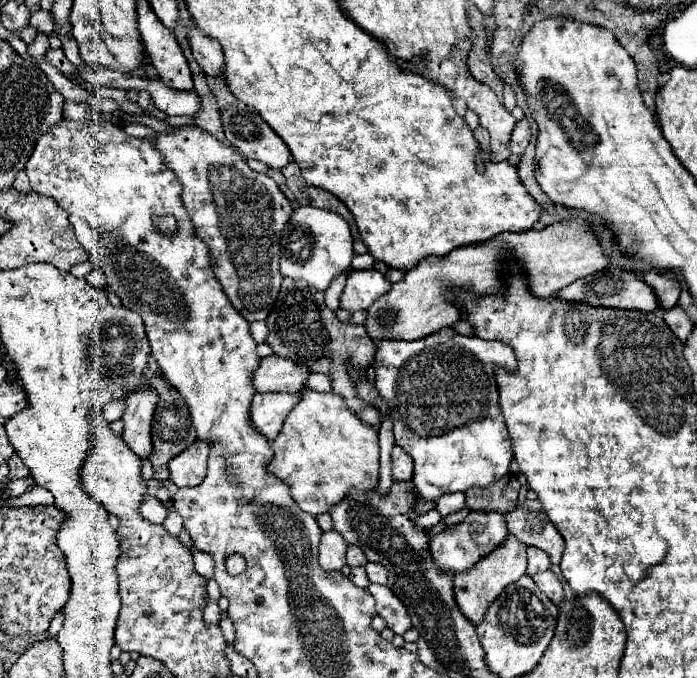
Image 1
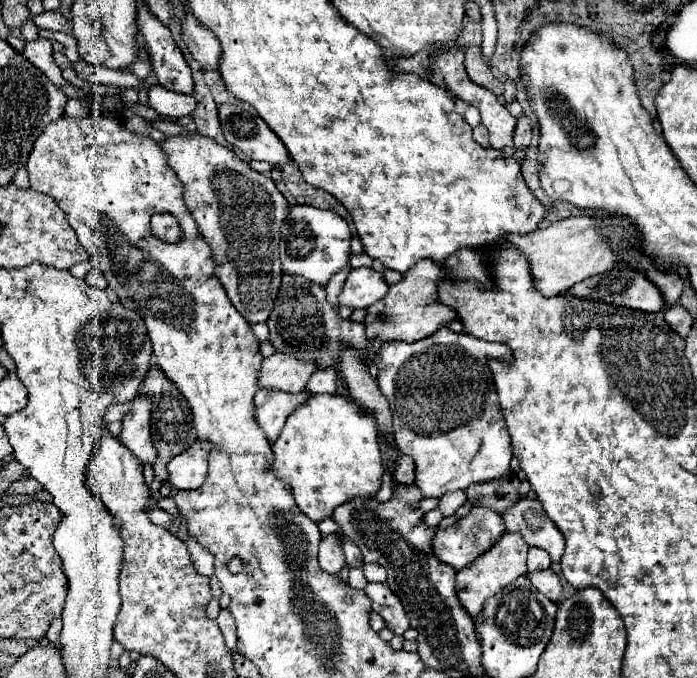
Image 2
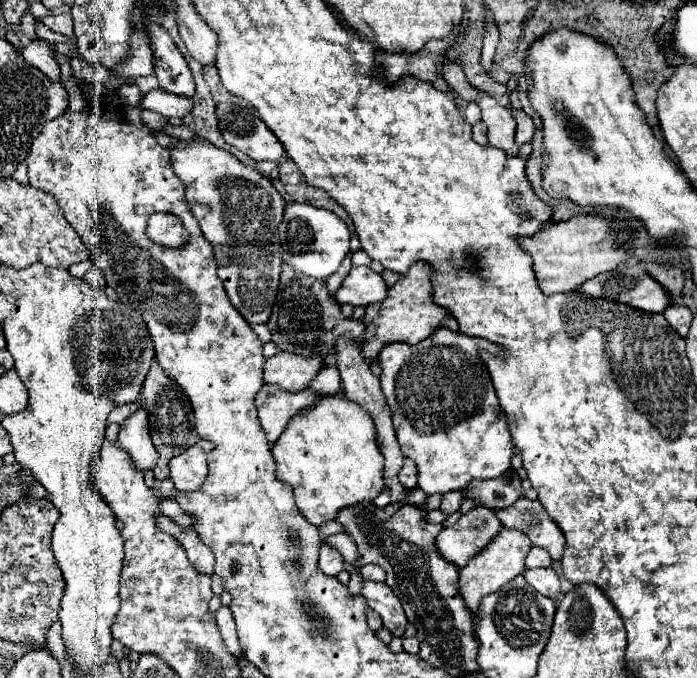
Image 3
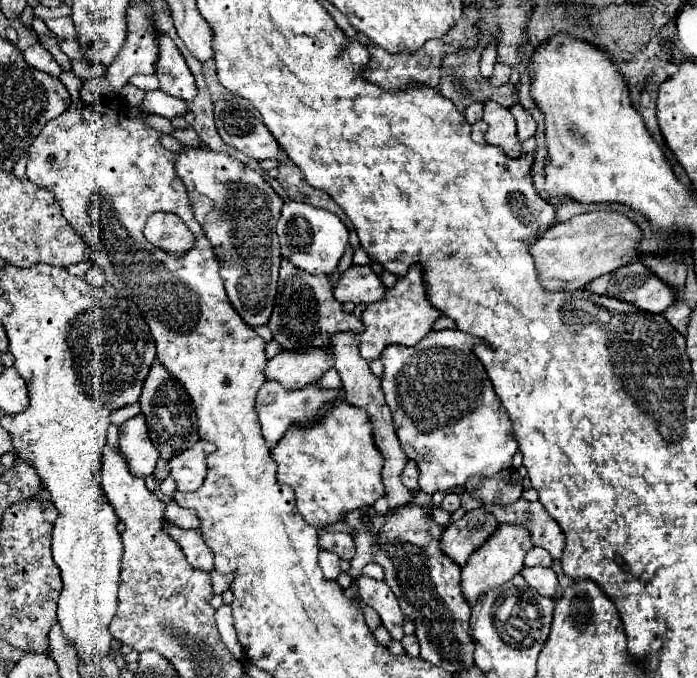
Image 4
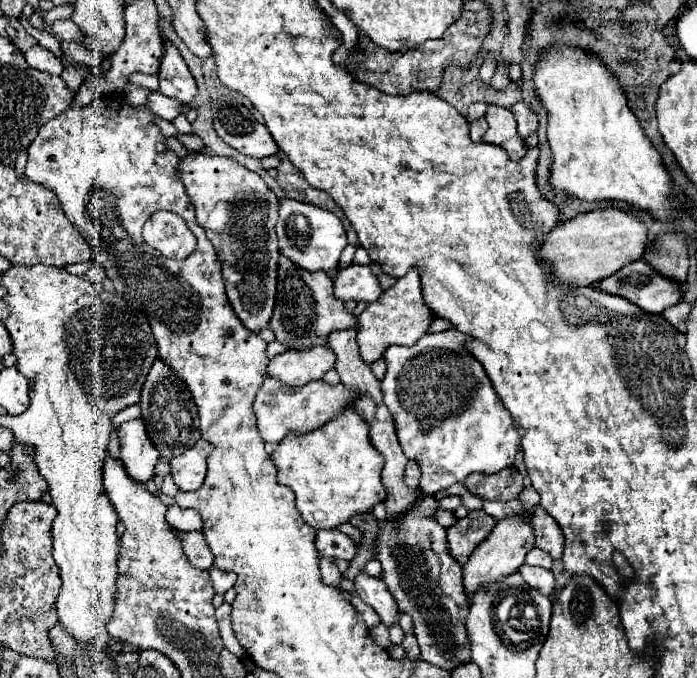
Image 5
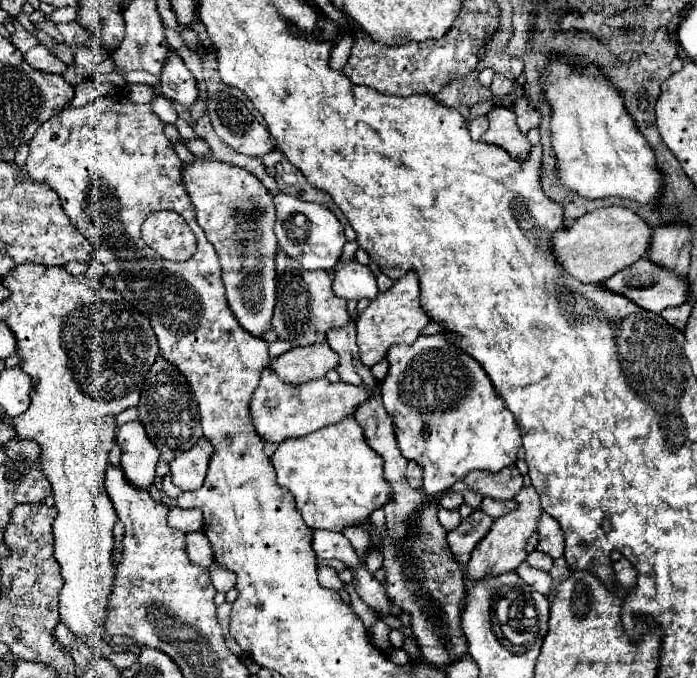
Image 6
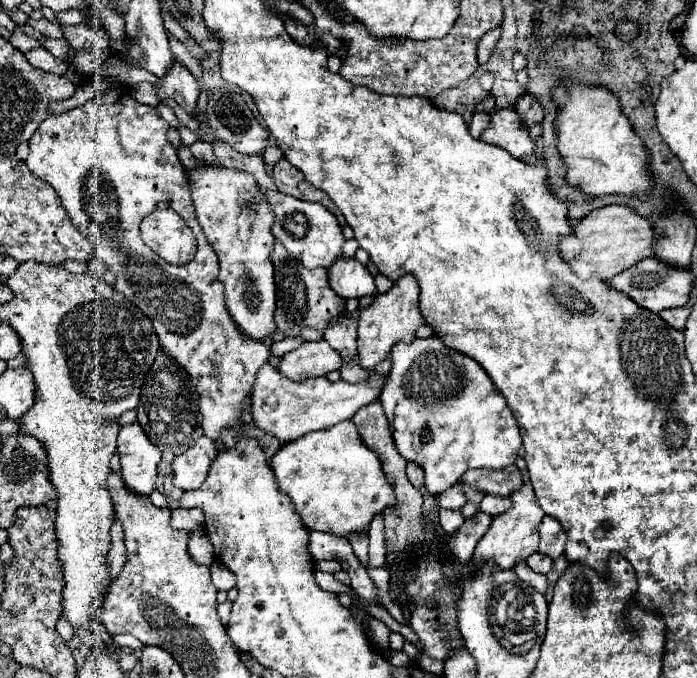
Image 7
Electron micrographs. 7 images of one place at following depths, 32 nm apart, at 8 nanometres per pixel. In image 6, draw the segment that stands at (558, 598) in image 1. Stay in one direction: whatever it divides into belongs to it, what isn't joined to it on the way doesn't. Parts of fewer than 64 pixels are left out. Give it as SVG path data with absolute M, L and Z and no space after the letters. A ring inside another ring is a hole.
M524 562L516 568L516 574L540 594L548 594L550 588L552 588L552 578L550 578L548 572L540 572L540 570L524 564Z

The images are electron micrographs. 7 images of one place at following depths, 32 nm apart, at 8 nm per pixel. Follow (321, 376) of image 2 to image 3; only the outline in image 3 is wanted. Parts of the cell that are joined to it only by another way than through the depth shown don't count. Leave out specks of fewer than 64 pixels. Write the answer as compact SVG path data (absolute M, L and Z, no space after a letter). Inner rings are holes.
M328 366L324 372L320 372L320 376L316 380L312 380L310 386L318 388L318 392L324 392L324 394L338 394L340 392L340 376L336 372L336 366Z

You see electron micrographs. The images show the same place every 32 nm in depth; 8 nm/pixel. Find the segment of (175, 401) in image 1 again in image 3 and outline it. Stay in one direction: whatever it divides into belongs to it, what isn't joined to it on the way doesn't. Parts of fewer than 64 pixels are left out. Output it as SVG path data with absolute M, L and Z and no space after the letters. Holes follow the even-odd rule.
M158 362L152 364L142 392L140 392L140 402L148 412L148 424L150 424L150 438L158 450L158 464L154 468L154 476L156 480L166 480L170 470L168 470L168 462L178 456L180 452L184 452L186 448L190 448L192 444L198 442L198 434L196 434L196 426L194 426L194 412L190 406L188 396L178 388L178 384L162 370L162 366Z

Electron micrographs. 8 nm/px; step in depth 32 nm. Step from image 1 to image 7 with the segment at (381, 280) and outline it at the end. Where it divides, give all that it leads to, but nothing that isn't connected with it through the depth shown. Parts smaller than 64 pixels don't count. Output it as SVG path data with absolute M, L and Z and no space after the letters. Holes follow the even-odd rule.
M342 254L336 256L334 264L326 270L326 274L330 288L344 300L362 298L366 294L376 292L372 274L356 258L348 258Z

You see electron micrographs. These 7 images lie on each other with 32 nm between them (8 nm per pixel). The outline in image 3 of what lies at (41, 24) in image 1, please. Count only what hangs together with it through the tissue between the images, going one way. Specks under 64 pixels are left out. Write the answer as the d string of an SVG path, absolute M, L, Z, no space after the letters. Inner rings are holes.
M62 14L62 16L46 16L46 18L40 18L40 22L44 22L44 26L48 26L50 30L54 30L58 34L64 34L68 38L74 38L72 20L70 20L68 14Z

